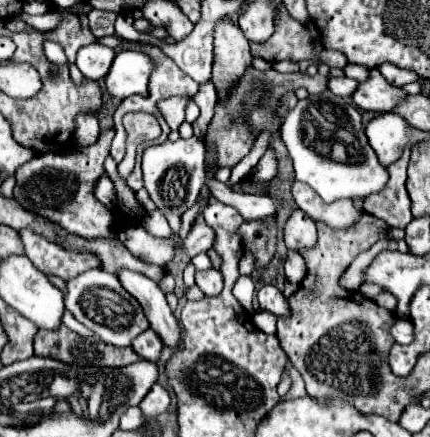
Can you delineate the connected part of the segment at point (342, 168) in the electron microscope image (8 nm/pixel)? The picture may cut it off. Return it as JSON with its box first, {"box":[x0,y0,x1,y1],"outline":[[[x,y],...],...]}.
{"box":[280,90,388,202],"outline":[[[330,90],[298,100],[284,118],[280,136],[294,162],[296,180],[314,188],[324,202],[354,196],[366,198],[368,194],[382,190],[388,182],[386,168],[378,164],[378,158],[368,144],[360,112],[348,98],[336,96]]]}

